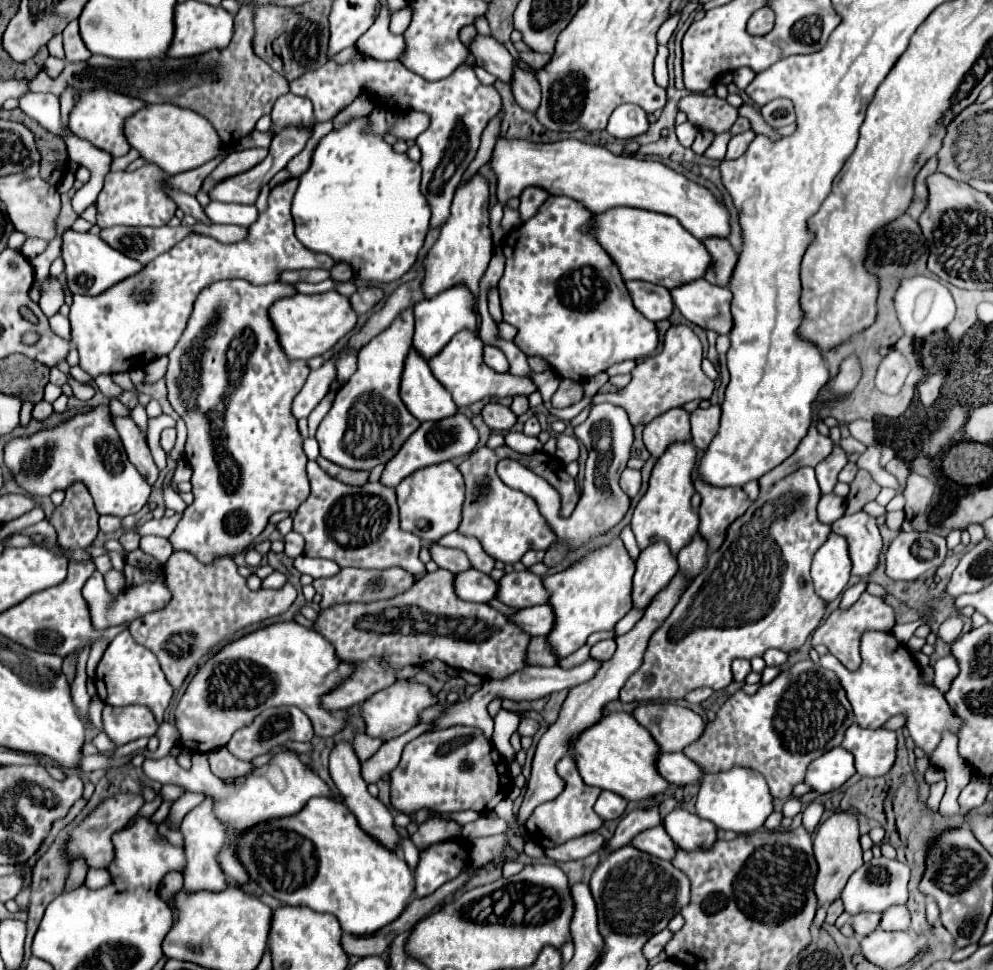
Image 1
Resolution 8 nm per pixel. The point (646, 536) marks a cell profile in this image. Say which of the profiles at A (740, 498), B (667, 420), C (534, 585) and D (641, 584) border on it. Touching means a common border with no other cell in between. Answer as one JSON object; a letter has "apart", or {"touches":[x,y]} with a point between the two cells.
{"A":{"touches":[699,520]},"B":{"touches":[670,444]},"C":"apart","D":{"touches":[663,542]}}

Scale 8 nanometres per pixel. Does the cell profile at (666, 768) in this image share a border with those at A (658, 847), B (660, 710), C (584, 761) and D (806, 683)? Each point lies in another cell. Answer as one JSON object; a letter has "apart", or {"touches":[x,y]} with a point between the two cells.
{"A":"apart","B":{"touches":[671,752]},"C":{"touches":[658,770]},"D":{"touches":[694,762]}}

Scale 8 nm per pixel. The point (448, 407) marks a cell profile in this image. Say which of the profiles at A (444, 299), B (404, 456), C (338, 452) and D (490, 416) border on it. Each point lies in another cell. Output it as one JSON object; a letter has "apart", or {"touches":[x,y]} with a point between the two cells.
{"A":{"touches":[419,352]},"B":{"touches":[439,419]},"C":{"touches":[399,387]},"D":"apart"}

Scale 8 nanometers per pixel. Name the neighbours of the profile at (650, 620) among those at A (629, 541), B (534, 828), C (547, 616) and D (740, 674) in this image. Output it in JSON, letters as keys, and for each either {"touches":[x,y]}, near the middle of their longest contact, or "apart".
{"A":"apart","B":{"touches":[556,796]},"C":"apart","D":"apart"}

